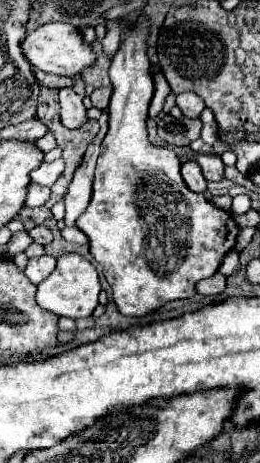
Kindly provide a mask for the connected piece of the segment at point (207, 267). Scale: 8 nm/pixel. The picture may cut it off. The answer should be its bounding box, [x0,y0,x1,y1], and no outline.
[76,16,240,318]

